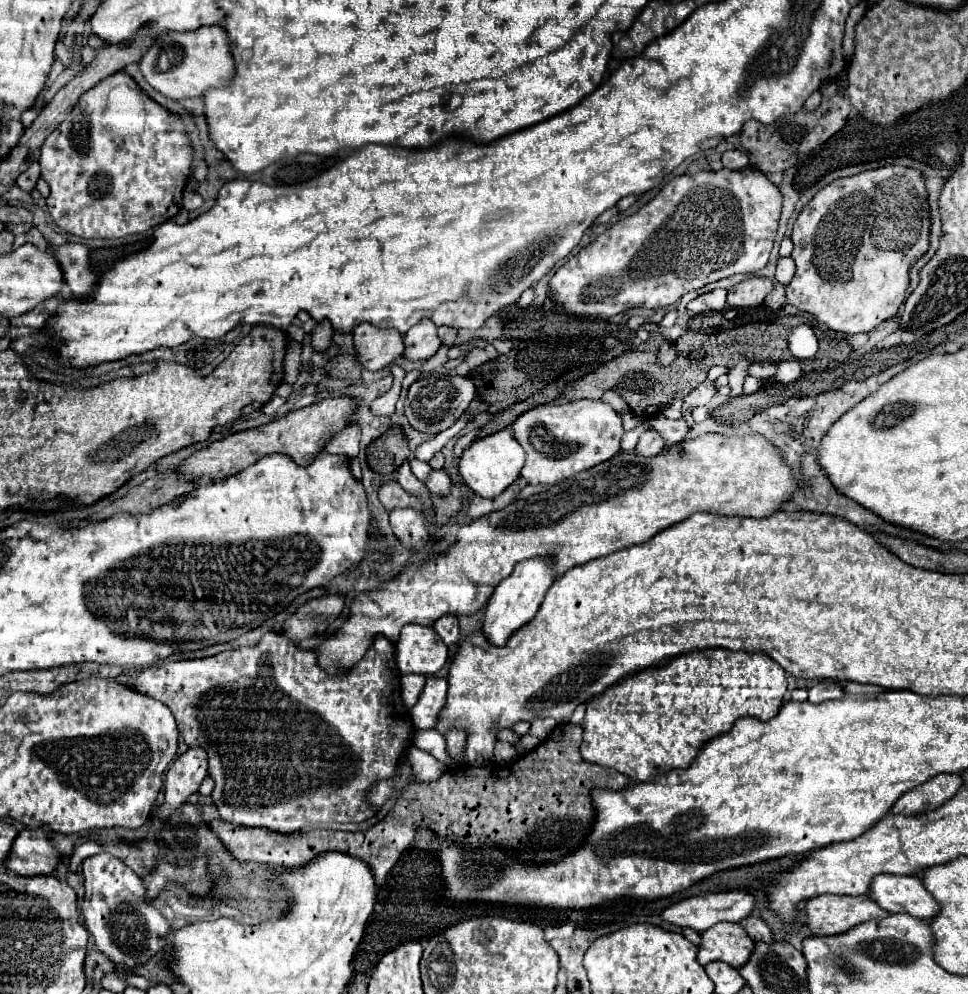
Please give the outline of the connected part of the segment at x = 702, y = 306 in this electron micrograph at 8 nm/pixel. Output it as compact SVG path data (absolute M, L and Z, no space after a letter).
M714 289L704 293L688 303L688 311L704 313L704 311L722 311L726 307L726 289Z

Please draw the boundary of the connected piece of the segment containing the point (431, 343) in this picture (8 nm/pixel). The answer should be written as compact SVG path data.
M422 319L422 323L416 323L406 333L404 341L406 341L404 355L414 361L430 359L440 347L440 337L436 333L436 325L430 319Z

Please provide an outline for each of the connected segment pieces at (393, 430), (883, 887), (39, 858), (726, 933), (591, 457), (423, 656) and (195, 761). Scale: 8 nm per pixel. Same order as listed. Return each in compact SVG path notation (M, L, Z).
M392 425L380 439L370 445L368 465L376 473L396 471L408 457L408 439L398 425Z
M876 875L870 885L870 897L888 913L910 913L918 919L932 919L938 911L938 903L916 875Z
M26 827L18 833L6 857L6 867L16 875L50 875L60 859L42 827Z
M718 923L718 925L710 927L708 931L704 931L700 935L700 939L702 939L702 943L698 947L698 961L702 965L718 959L718 961L726 961L728 965L738 969L738 967L742 967L742 963L746 963L746 959L752 953L752 947L754 947L754 941L746 935L746 931L742 931L740 923Z
M560 399L522 413L512 423L512 433L526 451L526 463L520 475L530 485L556 485L562 479L612 459L620 451L624 427L622 417L602 399Z
M404 625L396 641L396 665L400 673L434 675L448 661L448 647L426 625Z
M188 749L184 755L180 755L172 767L166 773L164 779L164 803L154 807L154 813L158 819L166 821L170 815L186 803L186 799L198 791L202 779L208 775L208 759L206 751L202 749Z

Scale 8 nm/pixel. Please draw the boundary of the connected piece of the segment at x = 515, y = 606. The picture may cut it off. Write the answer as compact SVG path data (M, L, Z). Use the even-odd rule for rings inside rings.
M534 557L534 559L526 559L522 563L518 563L512 571L512 575L504 581L500 581L500 585L494 589L490 601L488 601L488 611L486 611L486 619L482 625L482 631L486 633L486 637L494 643L494 645L504 645L508 635L512 635L512 631L516 631L518 627L522 627L524 623L528 623L540 609L546 591L552 587L552 583L556 581L556 573L554 573L554 561L550 561L552 557Z

